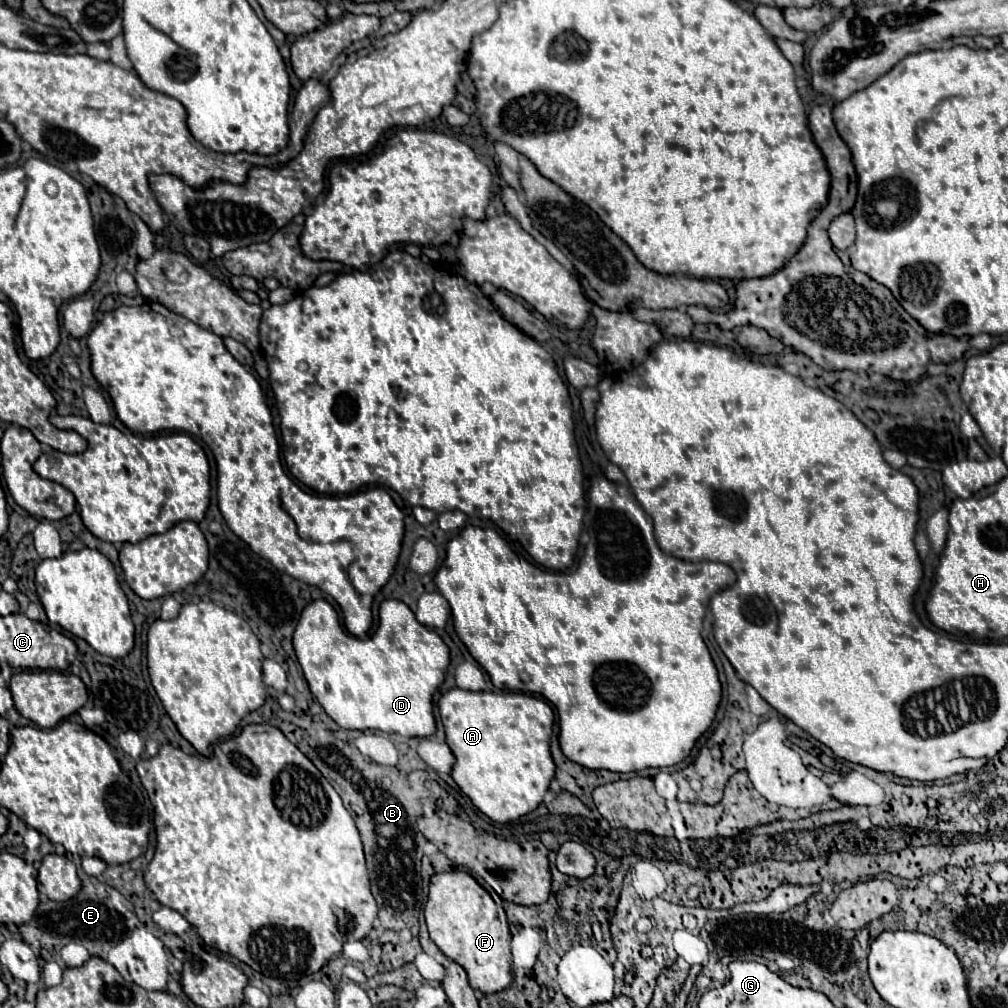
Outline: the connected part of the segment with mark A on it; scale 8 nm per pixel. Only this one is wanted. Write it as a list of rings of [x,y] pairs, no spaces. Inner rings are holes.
[[[452,688],[438,700],[446,730],[446,744],[456,756],[452,778],[472,804],[492,822],[506,824],[532,812],[544,798],[554,778],[550,734],[552,708],[522,692],[473,692]]]

